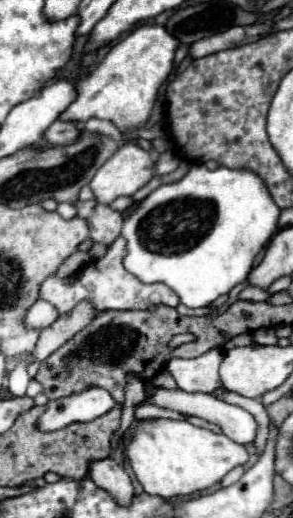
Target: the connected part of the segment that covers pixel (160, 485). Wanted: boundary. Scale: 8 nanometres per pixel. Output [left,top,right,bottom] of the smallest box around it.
[125,419,249,499]

